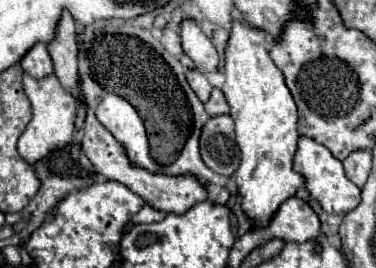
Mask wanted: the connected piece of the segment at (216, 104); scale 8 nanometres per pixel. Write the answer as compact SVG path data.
M213 89L209 101L205 103L205 111L211 115L211 117L217 117L217 115L227 115L229 113L229 105L225 101L225 95L221 93L221 89Z

